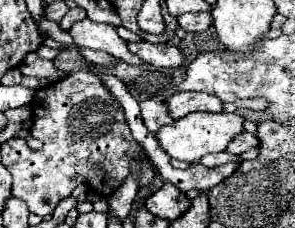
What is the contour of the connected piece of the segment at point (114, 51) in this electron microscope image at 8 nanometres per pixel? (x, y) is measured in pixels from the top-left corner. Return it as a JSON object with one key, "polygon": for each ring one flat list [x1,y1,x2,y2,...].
{"polygon":[[84,19,80,23,74,23,68,33,72,35,74,43,78,43,82,47,106,51,114,59,130,63,130,65,144,65,144,61,140,57,136,57,134,53,128,51,128,43,118,37,116,27,112,27,112,25]]}

